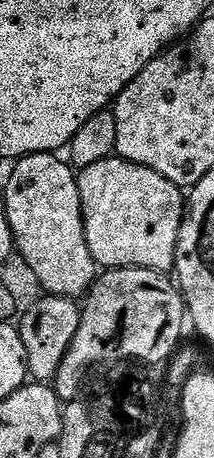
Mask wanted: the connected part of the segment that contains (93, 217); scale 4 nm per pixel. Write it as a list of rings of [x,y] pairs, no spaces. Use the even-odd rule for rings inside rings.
[[[120,157],[80,168],[77,184],[87,245],[98,268],[146,267],[165,273],[174,266],[181,220],[187,210],[182,188]]]

